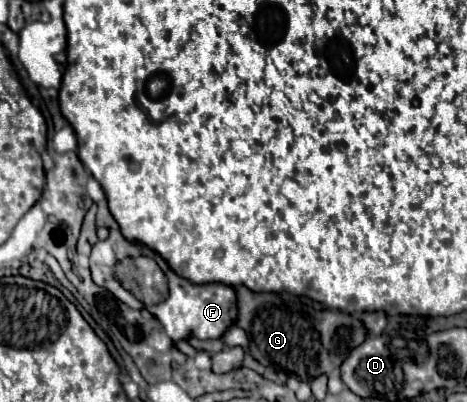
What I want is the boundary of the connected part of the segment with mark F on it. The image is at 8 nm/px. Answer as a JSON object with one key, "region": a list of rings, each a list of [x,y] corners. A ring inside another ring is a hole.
{"region":[[[158,255],[158,265],[164,269],[168,281],[170,281],[170,297],[156,305],[152,315],[162,323],[166,335],[172,341],[188,339],[188,337],[200,337],[200,339],[218,339],[222,333],[236,323],[236,291],[230,285],[222,283],[206,283],[206,285],[194,285],[188,279],[176,275],[166,261]]]}

